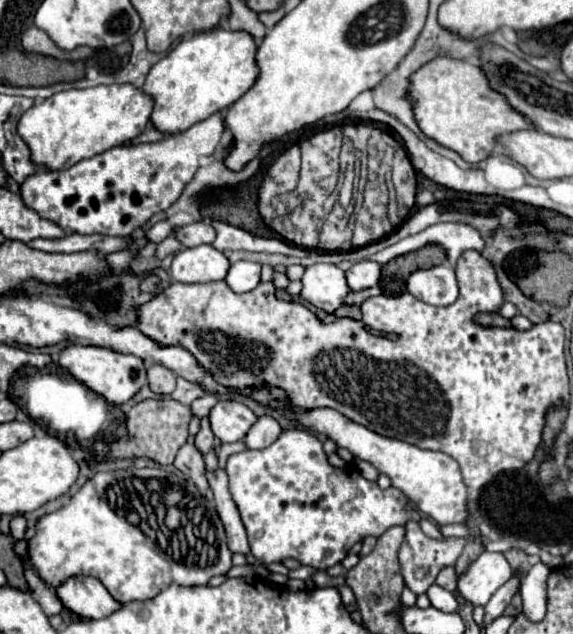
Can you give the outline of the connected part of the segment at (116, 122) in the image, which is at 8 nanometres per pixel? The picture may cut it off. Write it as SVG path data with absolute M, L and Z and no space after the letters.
M97 85L89 89L59 91L27 109L17 131L31 151L31 161L47 171L63 171L81 159L123 145L147 127L153 99L131 85Z

